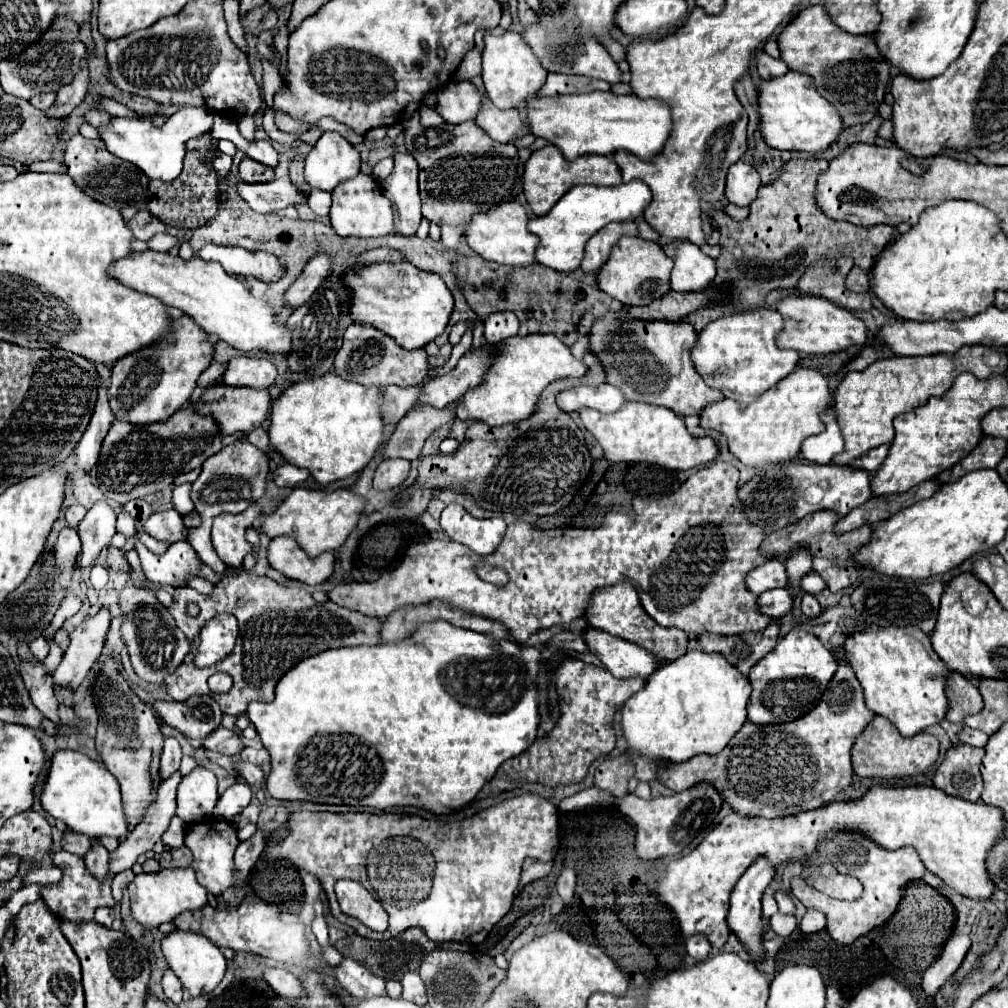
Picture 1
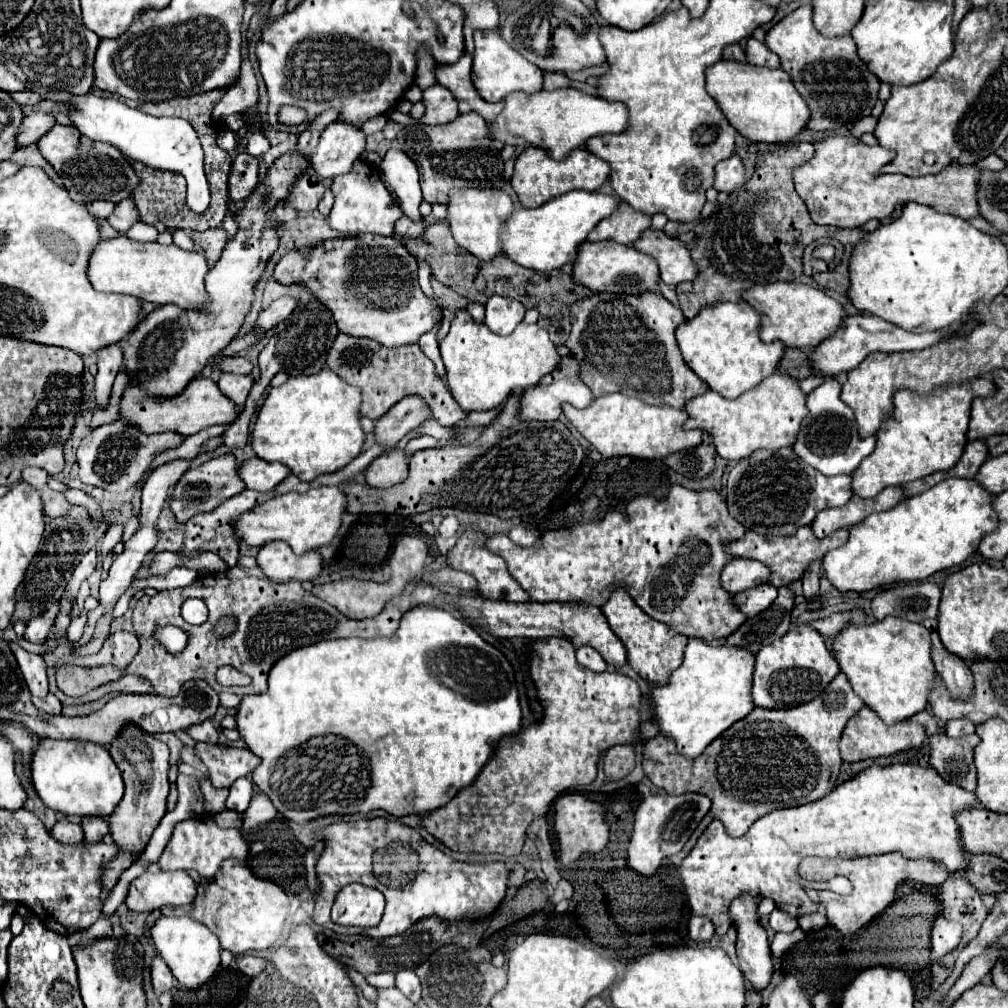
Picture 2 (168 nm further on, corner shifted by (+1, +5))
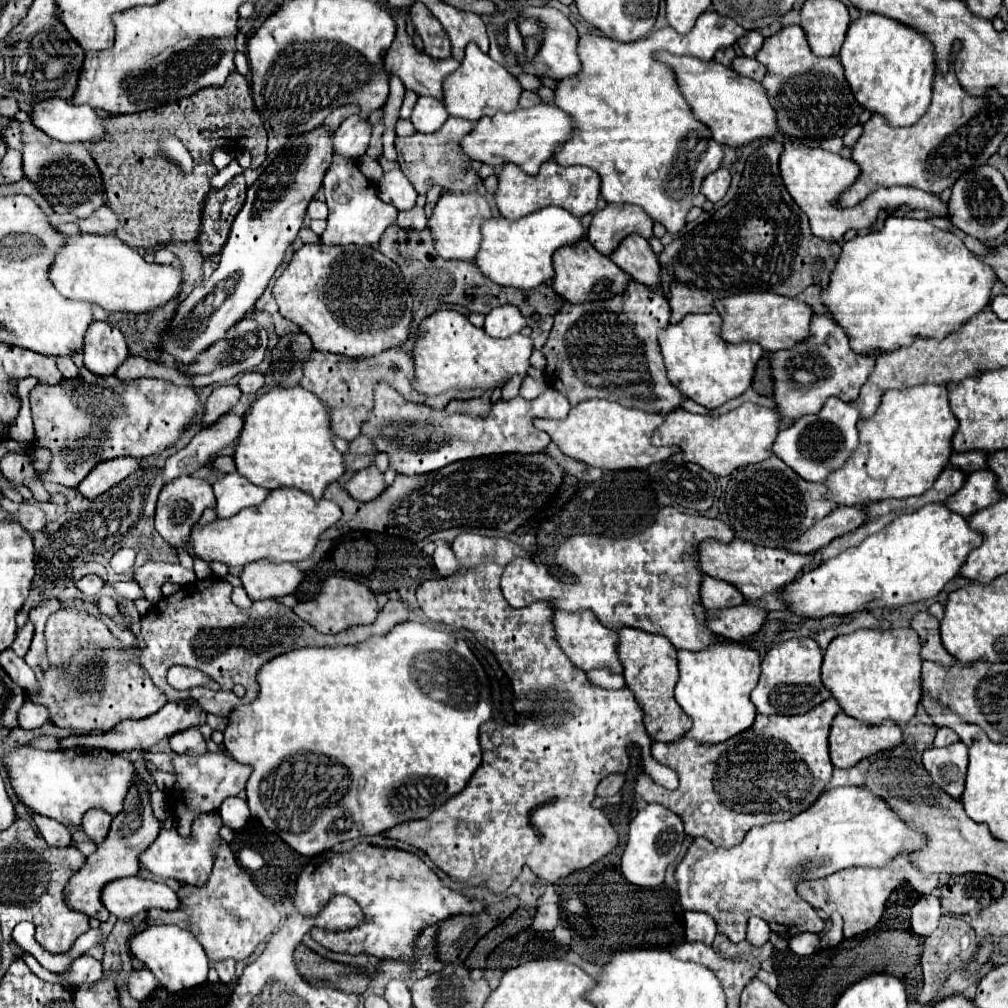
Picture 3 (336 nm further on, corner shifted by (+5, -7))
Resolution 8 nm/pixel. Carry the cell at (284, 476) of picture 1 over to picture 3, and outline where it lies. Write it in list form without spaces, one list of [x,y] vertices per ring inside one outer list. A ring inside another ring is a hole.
[[[229,473],[223,479],[213,483],[217,497],[217,519],[229,519],[241,509],[255,507],[267,499],[269,489],[257,487],[251,481],[243,479],[239,473]]]

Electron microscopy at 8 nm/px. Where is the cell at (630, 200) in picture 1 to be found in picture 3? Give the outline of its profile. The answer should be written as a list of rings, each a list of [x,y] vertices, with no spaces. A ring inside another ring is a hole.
[[[545,207],[517,221],[493,217],[483,223],[481,233],[483,243],[475,257],[475,263],[491,281],[517,289],[533,289],[549,283],[555,277],[553,253],[565,245],[575,245],[585,237],[581,219],[571,215],[563,207]]]

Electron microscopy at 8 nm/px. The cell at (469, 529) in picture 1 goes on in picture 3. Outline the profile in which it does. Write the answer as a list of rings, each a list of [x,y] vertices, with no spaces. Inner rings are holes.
[[[439,545],[433,553],[433,561],[435,561],[435,567],[437,571],[445,577],[445,575],[453,575],[455,573],[455,555],[451,551],[449,545]]]

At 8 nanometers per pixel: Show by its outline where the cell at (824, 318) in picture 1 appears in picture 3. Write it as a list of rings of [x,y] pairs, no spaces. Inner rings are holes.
[[[741,293],[715,301],[717,313],[723,317],[721,337],[735,345],[759,343],[767,353],[791,349],[809,337],[809,325],[815,311],[797,299],[789,299],[777,293]]]

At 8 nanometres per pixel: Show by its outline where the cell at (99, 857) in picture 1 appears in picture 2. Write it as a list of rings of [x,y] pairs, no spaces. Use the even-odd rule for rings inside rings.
[[[83,817],[81,827],[83,827],[83,833],[85,833],[85,841],[89,841],[89,843],[101,841],[109,833],[107,821],[103,817]]]

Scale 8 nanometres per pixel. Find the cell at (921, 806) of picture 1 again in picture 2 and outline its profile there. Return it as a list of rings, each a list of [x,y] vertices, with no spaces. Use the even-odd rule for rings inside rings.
[[[891,765],[891,767],[867,767],[861,773],[857,773],[853,779],[837,785],[827,797],[783,809],[773,811],[765,815],[763,819],[757,819],[751,829],[739,837],[727,837],[727,831],[719,821],[711,821],[709,827],[703,831],[703,835],[697,839],[691,853],[683,859],[679,873],[681,881],[689,899],[689,905],[693,909],[693,915],[705,915],[711,917],[715,923],[715,933],[725,935],[731,927],[731,921],[725,921],[729,913],[729,905],[733,899],[741,897],[743,893],[751,893],[755,897],[767,897],[773,899],[777,909],[789,913],[791,917],[803,917],[817,911],[817,903],[813,903],[803,887],[803,879],[797,875],[797,865],[803,857],[817,855],[817,857],[869,857],[869,855],[881,855],[881,853],[893,853],[901,851],[903,857],[919,859],[919,857],[931,857],[935,861],[941,861],[947,865],[947,869],[953,873],[957,869],[965,867],[965,853],[959,845],[959,831],[957,823],[953,819],[953,813],[961,807],[979,807],[975,793],[967,793],[965,789],[959,789],[957,785],[951,785],[943,781],[933,767],[919,767],[919,765]]]

